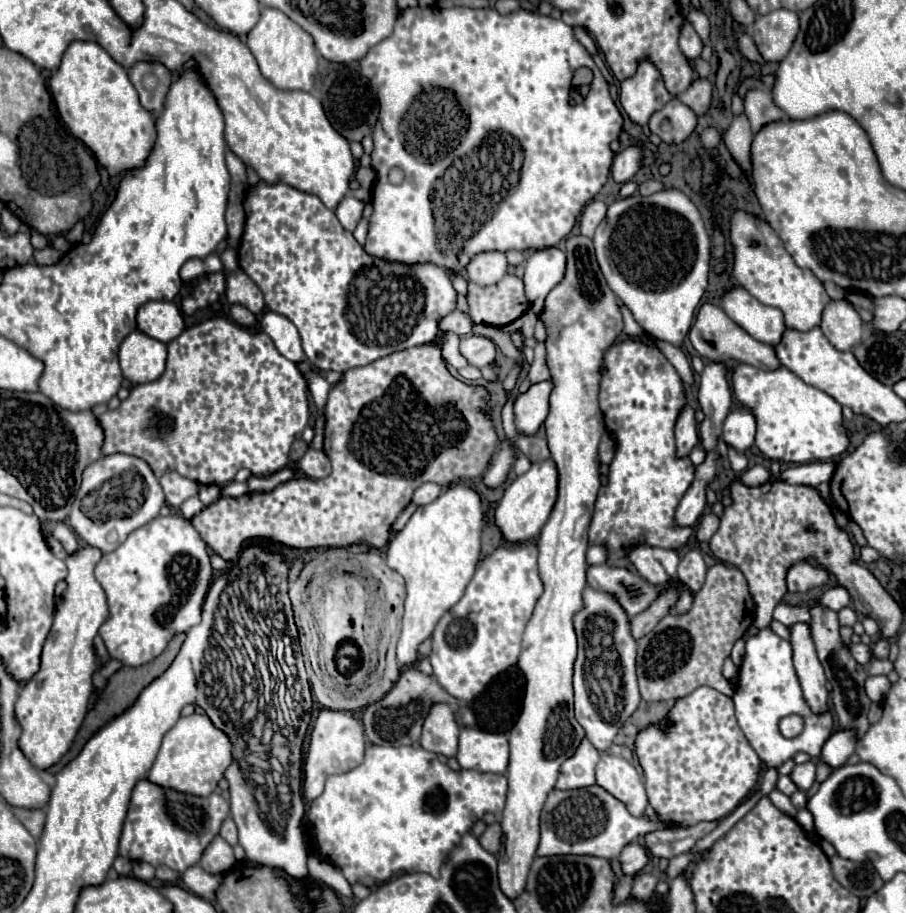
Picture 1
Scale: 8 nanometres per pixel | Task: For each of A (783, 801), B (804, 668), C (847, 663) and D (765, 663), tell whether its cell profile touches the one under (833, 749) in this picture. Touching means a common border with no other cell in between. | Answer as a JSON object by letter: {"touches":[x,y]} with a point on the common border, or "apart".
{"A":"apart","B":"apart","C":{"touches":[853,732]},"D":{"touches":[824,744]}}

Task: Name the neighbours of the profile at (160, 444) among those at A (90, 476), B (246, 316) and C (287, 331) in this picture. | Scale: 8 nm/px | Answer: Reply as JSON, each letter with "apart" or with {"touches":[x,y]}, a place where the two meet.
{"A":{"touches":[138,458]},"B":{"touches":[241,324]},"C":{"touches":[275,346]}}

